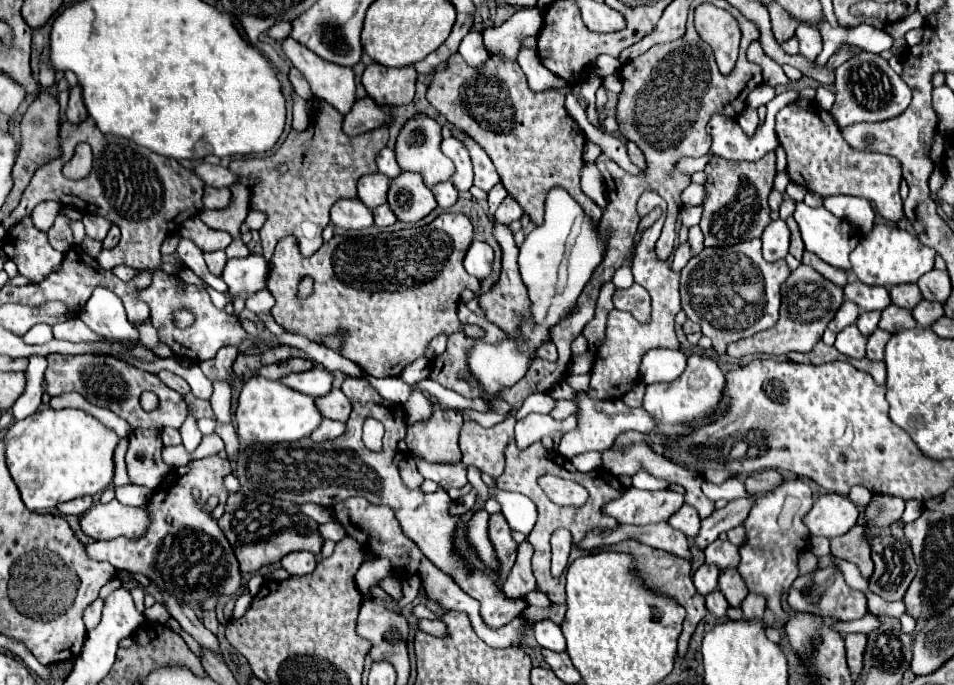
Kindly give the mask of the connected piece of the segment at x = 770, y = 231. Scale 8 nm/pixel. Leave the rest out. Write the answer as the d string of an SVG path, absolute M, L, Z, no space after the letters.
M774 220L772 224L766 226L762 234L762 254L766 262L776 262L786 258L788 254L788 244L790 244L790 230L784 220Z

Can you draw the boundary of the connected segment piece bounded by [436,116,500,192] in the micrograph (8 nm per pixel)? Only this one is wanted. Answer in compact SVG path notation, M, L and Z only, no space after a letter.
M436 116L436 120L440 122L440 126L446 124L450 128L450 134L456 136L458 140L462 140L462 144L466 144L466 150L468 150L468 154L470 154L470 158L474 162L474 186L482 188L484 192L490 192L500 182L500 178L498 178L498 172L494 168L492 160L488 158L488 154L470 136L466 136L460 128L454 128L452 124L440 120L438 116Z

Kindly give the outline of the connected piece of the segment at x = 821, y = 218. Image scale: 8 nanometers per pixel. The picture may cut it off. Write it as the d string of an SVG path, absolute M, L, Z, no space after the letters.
M798 202L796 204L794 218L796 218L798 226L800 226L800 234L802 234L802 240L804 240L806 250L814 252L816 256L820 256L824 262L828 262L834 268L850 270L848 256L858 246L860 236L852 230L852 226L846 220L840 220L840 218L832 216L826 208L810 208L804 202Z

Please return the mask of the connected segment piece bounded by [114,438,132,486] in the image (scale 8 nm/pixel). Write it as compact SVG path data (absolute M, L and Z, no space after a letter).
M122 438L120 440L120 446L118 450L114 452L116 456L116 474L114 474L114 486L126 486L126 484L132 484L130 478L128 478L128 472L126 472L126 464L124 464L124 454L126 454L126 446L128 446L128 438Z

